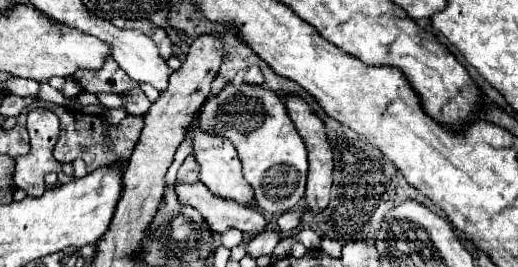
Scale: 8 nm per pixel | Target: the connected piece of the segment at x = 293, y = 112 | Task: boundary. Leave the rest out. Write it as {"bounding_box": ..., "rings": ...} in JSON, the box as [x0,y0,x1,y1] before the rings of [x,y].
{"bounding_box":[284,94,334,212],"rings":[[[288,94],[284,102],[286,102],[288,116],[294,122],[296,130],[302,136],[302,140],[306,144],[306,150],[308,150],[310,170],[308,170],[308,184],[306,184],[306,194],[304,194],[306,206],[312,212],[318,212],[318,210],[322,210],[328,204],[330,186],[332,186],[332,170],[334,170],[334,164],[332,164],[332,148],[330,148],[330,142],[328,142],[328,136],[326,136],[326,126],[322,122],[322,118],[316,112],[312,112],[312,108],[304,102],[304,98],[300,98],[296,94]]]}

